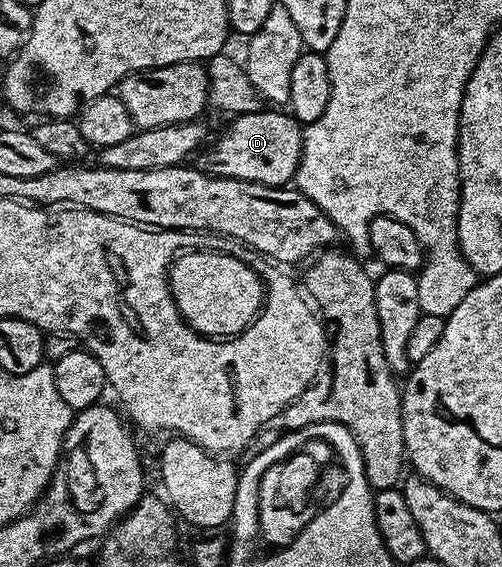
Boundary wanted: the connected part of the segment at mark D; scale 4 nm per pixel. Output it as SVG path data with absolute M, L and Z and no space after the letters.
M270 107L261 113L234 117L231 122L215 141L213 138L197 154L197 168L214 177L240 179L261 185L289 186L302 158L303 126L296 118L289 112Z

